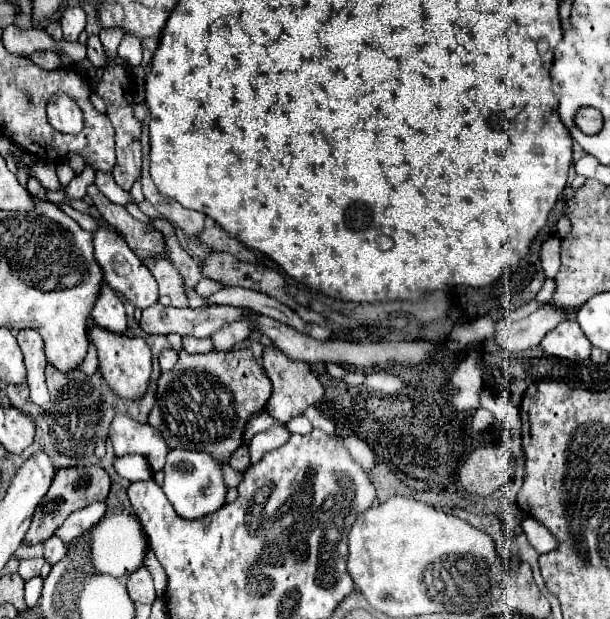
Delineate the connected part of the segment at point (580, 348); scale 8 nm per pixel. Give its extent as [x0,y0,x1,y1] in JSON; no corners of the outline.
[540,320,592,360]

